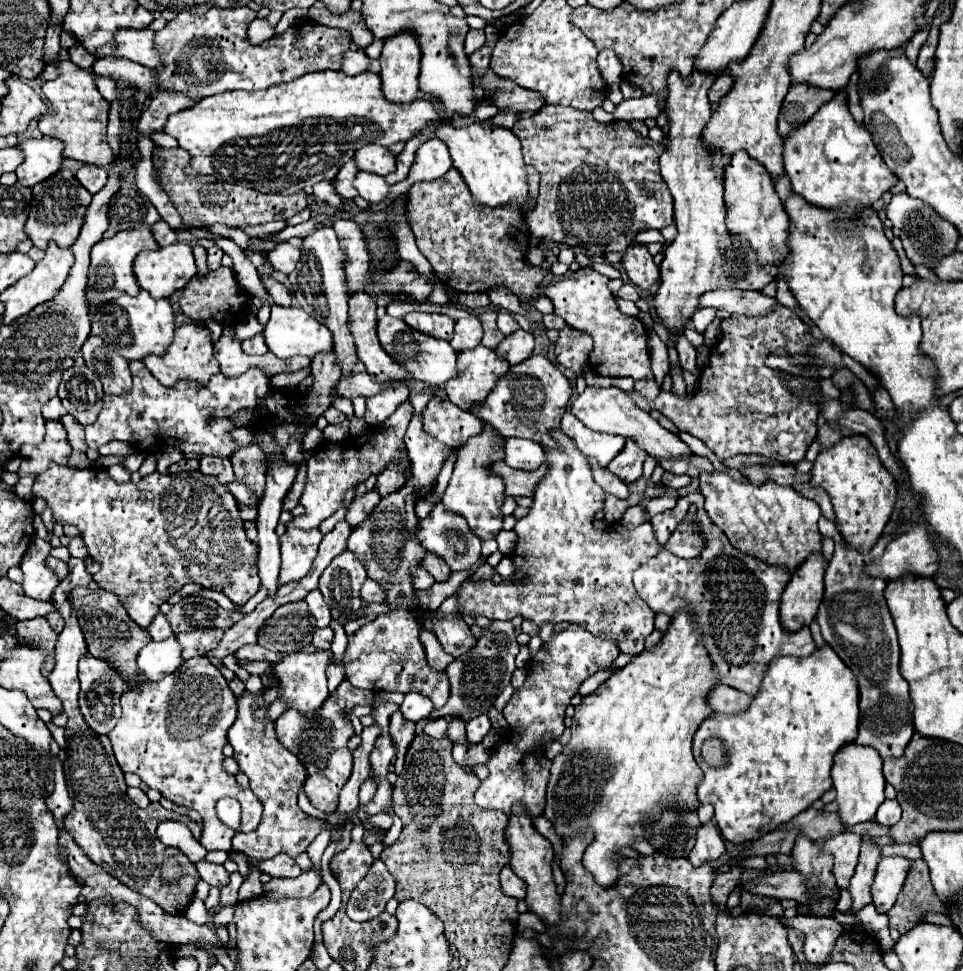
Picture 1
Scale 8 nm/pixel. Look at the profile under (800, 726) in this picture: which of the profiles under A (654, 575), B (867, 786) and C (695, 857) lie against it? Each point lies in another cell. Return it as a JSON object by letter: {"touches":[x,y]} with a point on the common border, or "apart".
{"A":{"touches":[777,656]},"B":{"touches":[832,762]},"C":{"touches":[718,830]}}

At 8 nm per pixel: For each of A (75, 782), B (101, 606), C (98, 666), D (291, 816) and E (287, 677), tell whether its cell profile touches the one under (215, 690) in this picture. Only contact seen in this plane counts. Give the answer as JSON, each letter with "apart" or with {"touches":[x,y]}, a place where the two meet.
{"A":{"touches":[114,755]},"B":{"touches":[134,685]},"C":{"touches":[120,713]},"D":{"touches":[262,810]},"E":"apart"}

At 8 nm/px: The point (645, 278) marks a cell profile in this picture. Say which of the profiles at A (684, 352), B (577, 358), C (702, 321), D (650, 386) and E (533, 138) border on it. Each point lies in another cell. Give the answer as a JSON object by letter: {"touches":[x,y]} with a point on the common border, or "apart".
{"A":"apart","B":"apart","C":"apart","D":"apart","E":{"touches":[627,247]}}

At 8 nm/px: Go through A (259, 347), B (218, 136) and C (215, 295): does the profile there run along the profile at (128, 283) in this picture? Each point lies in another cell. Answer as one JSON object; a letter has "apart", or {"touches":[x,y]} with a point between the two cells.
{"A":"apart","B":"apart","C":"apart"}

